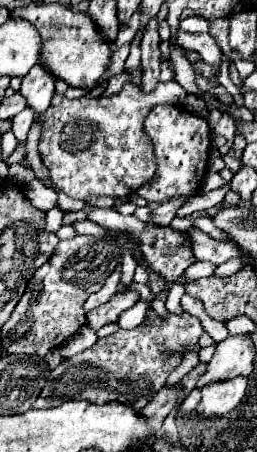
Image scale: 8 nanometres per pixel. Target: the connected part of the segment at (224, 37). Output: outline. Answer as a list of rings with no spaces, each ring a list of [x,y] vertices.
[[[229,18],[208,19],[210,22],[209,34],[216,40],[223,55],[229,59],[229,65],[232,64],[231,53],[232,49],[229,45]]]

